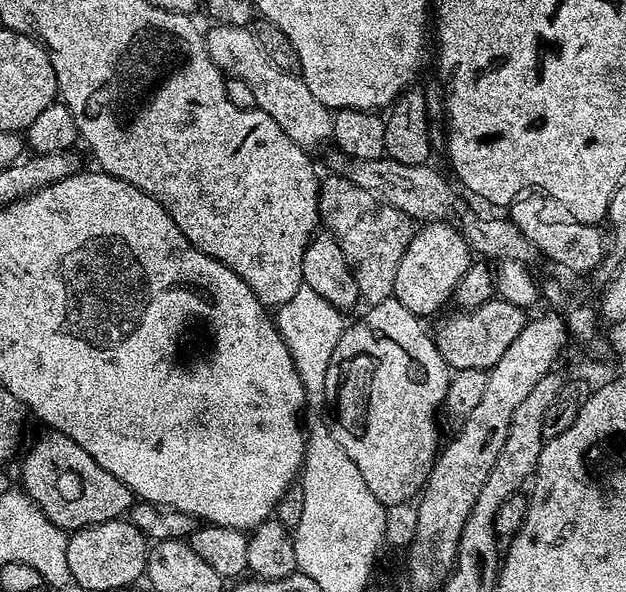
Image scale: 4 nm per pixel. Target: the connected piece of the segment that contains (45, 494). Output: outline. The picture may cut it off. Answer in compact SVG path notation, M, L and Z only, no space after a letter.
M44 429L41 432L28 456L19 460L20 479L24 482L24 494L40 506L42 513L46 513L54 525L71 533L102 521L127 516L134 502L132 490L127 485L118 481L114 473L106 473L106 469L102 469L102 465L98 465L98 461L94 461L82 445L61 431Z

